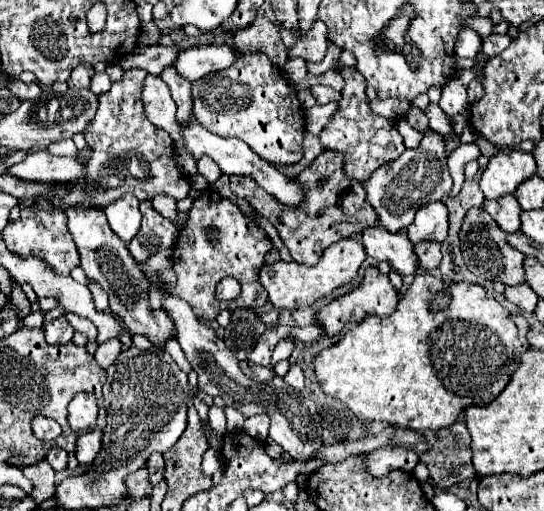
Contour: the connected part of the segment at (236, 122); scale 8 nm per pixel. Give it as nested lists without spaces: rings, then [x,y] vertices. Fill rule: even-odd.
[[[262,52],[240,56],[230,68],[212,72],[192,84],[194,118],[216,136],[244,140],[262,160],[270,164],[294,164],[302,158],[306,116],[296,90],[282,70],[270,64]]]

